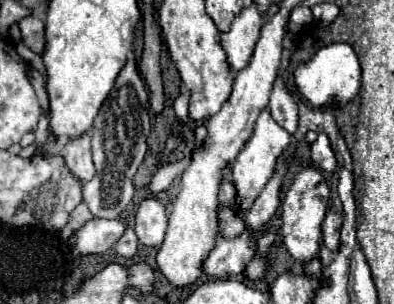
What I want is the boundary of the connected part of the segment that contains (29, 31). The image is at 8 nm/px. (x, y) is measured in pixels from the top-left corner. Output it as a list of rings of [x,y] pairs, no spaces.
[[[25,17],[21,23],[19,23],[19,29],[21,29],[21,39],[23,43],[35,51],[35,53],[41,53],[43,51],[43,21],[37,19],[37,17]]]

